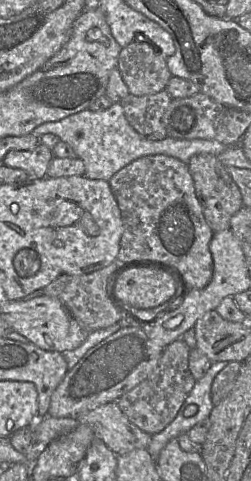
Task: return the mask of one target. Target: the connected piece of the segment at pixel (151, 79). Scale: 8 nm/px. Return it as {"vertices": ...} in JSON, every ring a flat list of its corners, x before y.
{"vertices":[[133,40,119,53,117,68,130,94,144,96,166,89,172,77,166,59,146,42]]}

